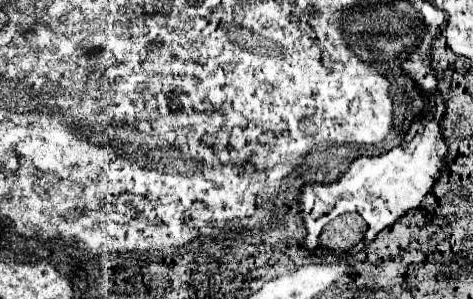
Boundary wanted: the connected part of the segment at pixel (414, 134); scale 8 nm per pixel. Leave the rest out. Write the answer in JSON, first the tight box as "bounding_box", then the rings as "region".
{"bounding_box":[298,87,446,253],"region":[[[424,87],[418,89],[422,91],[422,95],[426,95],[424,107],[428,109],[424,109],[412,121],[402,145],[378,157],[356,157],[350,163],[350,167],[338,177],[338,181],[332,183],[306,181],[300,187],[298,209],[306,225],[304,241],[300,243],[302,251],[312,253],[312,249],[318,245],[322,225],[336,219],[342,213],[360,213],[364,217],[364,221],[368,223],[366,233],[370,243],[382,229],[392,225],[400,215],[404,215],[412,207],[418,207],[424,195],[432,189],[446,161],[446,145],[440,135],[440,117],[444,115],[444,103],[436,93],[426,91]]]}

